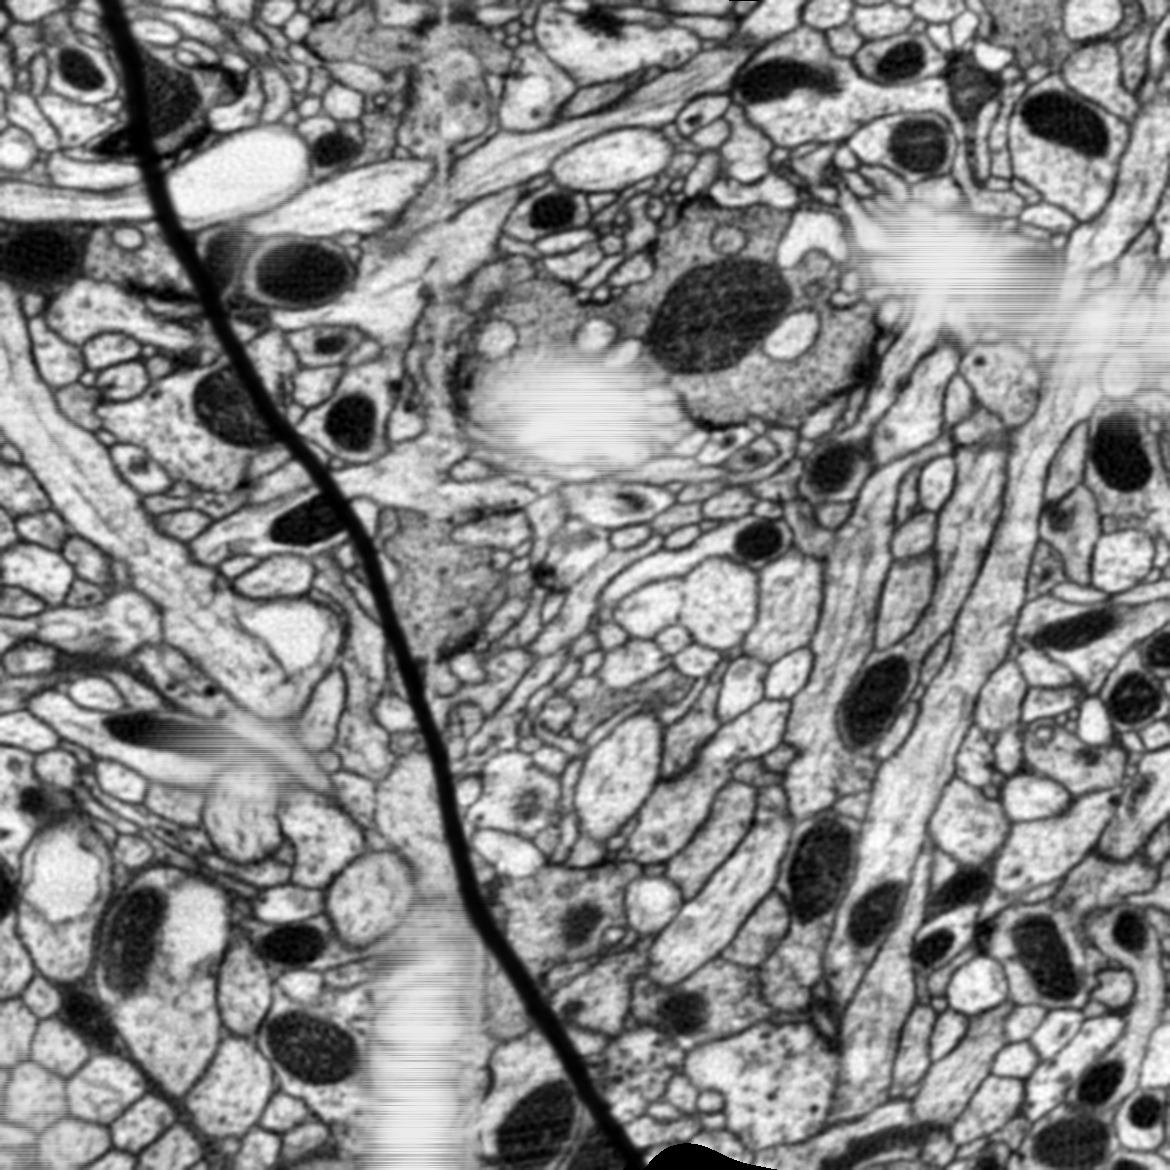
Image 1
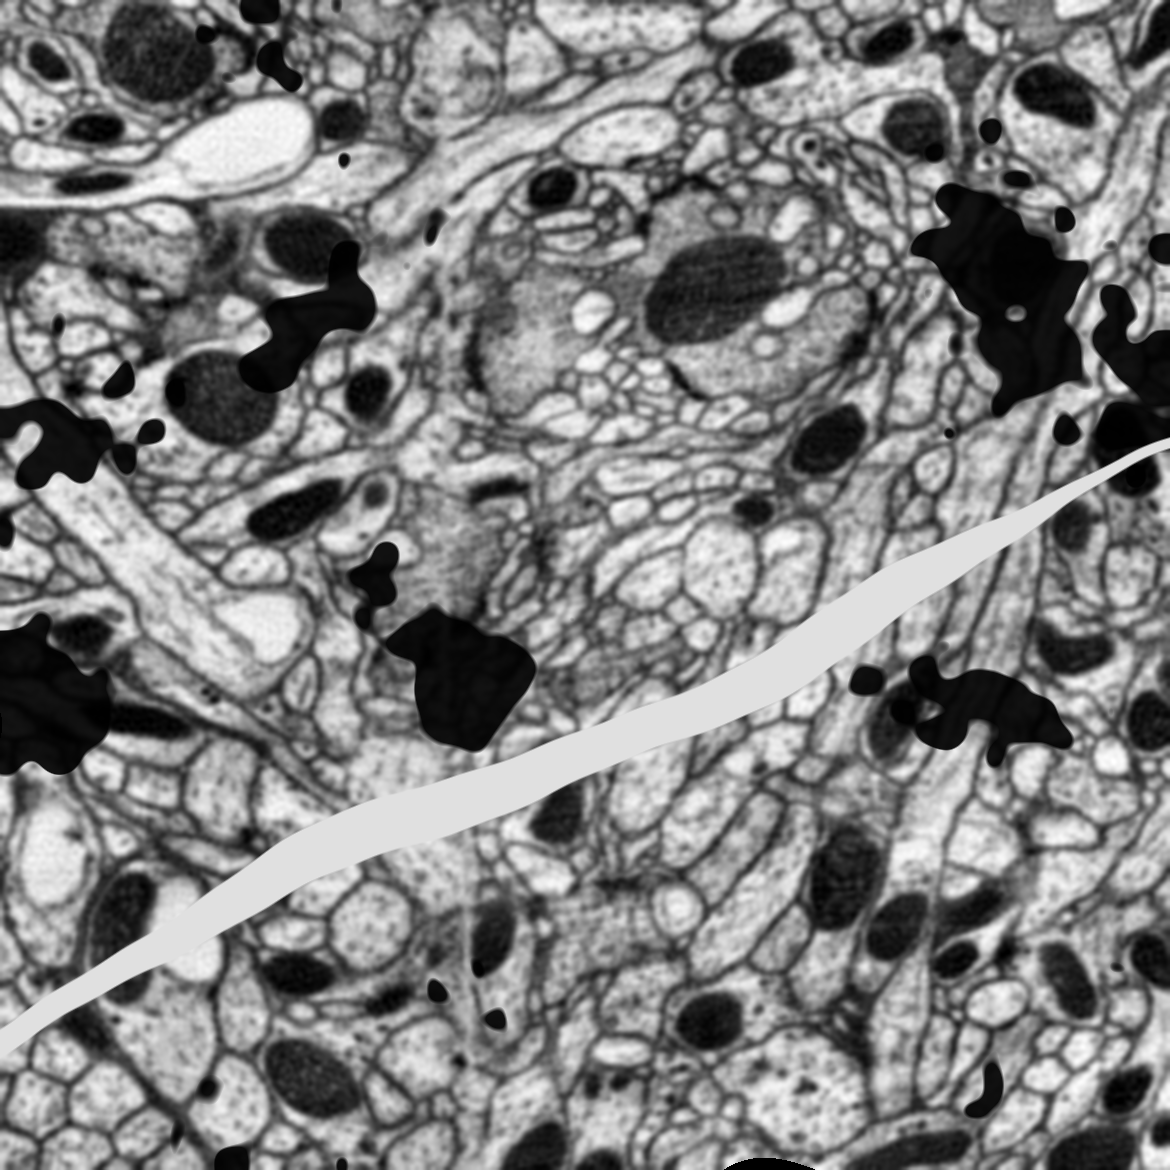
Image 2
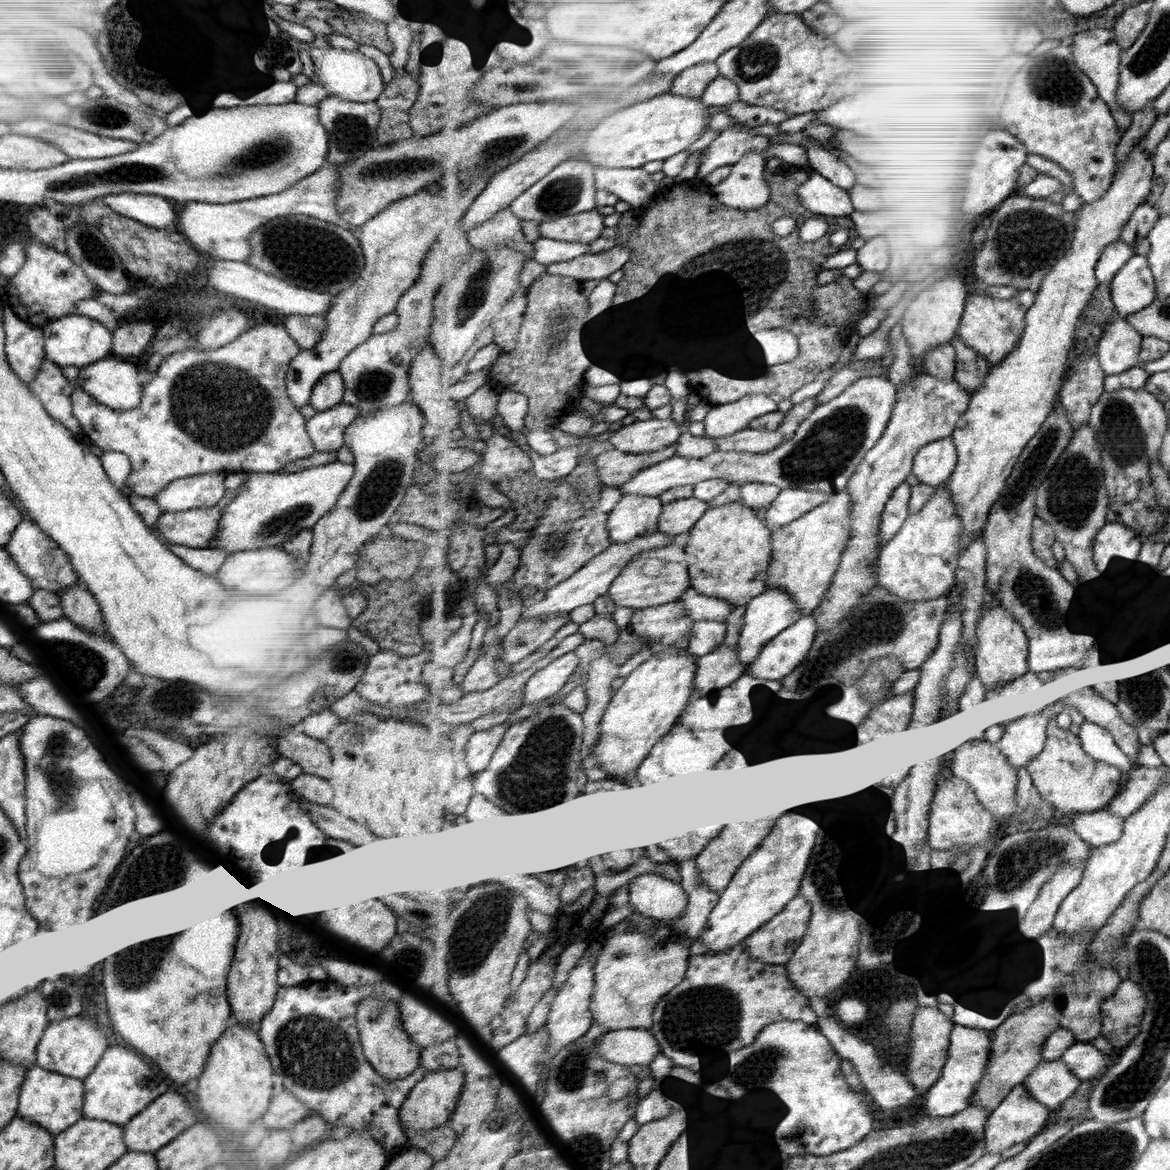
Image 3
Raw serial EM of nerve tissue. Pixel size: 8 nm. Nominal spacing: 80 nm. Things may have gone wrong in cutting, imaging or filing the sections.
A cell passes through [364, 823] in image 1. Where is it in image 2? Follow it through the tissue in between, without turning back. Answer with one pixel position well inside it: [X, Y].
[328, 772]

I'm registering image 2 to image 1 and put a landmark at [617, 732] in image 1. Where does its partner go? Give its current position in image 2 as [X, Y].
[624, 706]

